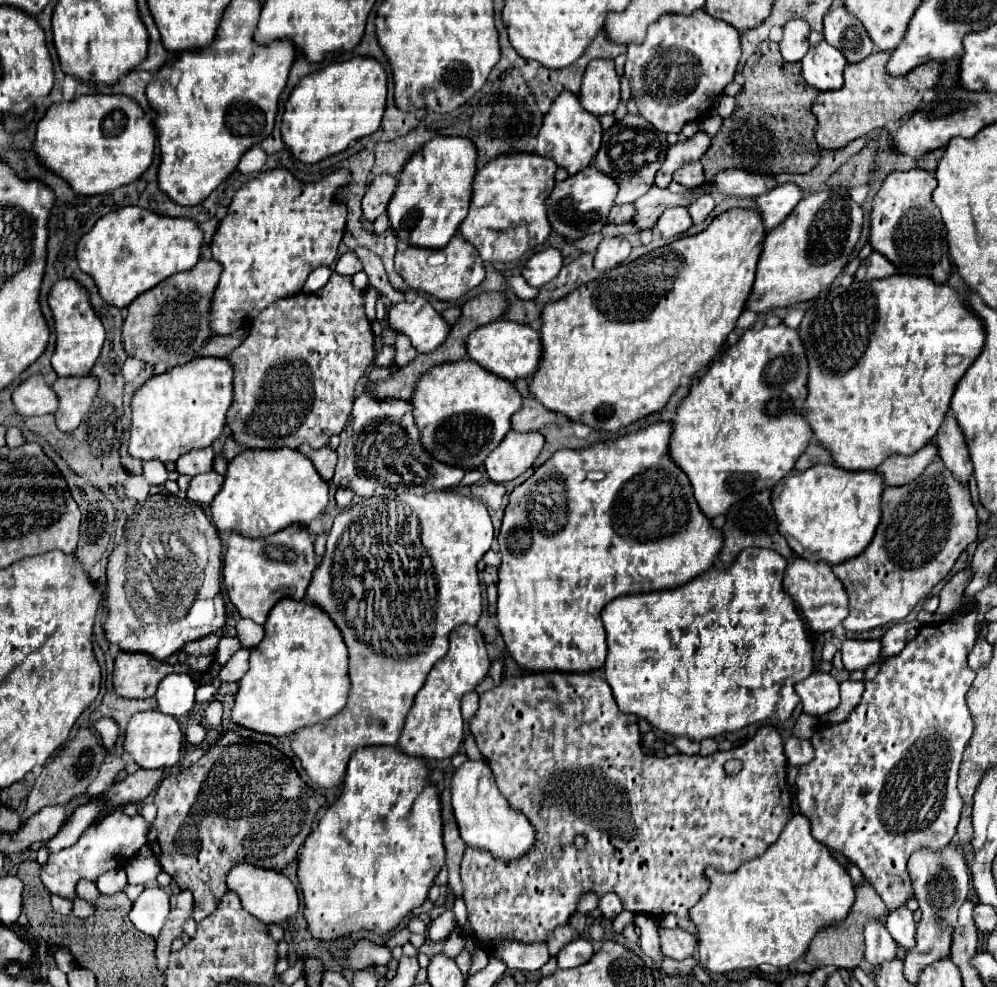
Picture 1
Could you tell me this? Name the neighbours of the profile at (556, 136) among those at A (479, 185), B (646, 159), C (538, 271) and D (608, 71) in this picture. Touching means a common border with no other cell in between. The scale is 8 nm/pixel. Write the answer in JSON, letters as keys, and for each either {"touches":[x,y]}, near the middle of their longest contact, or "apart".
{"A":{"touches":[548,157]},"B":{"touches":[599,147]},"C":"apart","D":{"touches":[584,108]}}

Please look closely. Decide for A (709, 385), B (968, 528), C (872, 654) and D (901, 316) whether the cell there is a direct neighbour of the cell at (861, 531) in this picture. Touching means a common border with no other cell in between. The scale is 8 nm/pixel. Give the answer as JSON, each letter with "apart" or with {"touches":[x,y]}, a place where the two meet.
{"A":{"touches":[781,477]},"B":{"touches":[871,537]},"C":"apart","D":{"touches":[850,470]}}

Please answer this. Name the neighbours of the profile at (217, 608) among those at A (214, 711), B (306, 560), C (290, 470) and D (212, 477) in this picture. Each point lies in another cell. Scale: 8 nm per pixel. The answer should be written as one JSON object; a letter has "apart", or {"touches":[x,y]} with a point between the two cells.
{"A":"apart","B":{"touches":[221,568]},"C":{"touches":[212,522]},"D":{"touches":[196,503]}}

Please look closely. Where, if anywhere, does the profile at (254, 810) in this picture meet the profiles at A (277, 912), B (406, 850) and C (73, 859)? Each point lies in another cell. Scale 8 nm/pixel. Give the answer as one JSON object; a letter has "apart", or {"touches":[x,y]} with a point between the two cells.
{"A":{"touches":[250,865]},"B":{"touches":[308,835]},"C":{"touches":[147,833]}}

